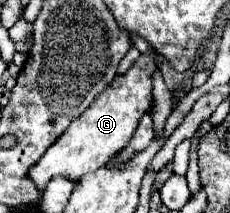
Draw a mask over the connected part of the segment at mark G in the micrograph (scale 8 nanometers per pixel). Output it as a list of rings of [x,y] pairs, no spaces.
[[[153,51],[141,55],[125,75],[117,75],[113,83],[97,95],[97,99],[83,115],[71,121],[65,133],[45,151],[39,163],[35,163],[27,173],[27,177],[39,191],[45,191],[47,183],[57,175],[65,175],[71,181],[79,181],[83,175],[103,167],[107,159],[111,159],[121,147],[127,145],[127,141],[135,133],[139,117],[147,111],[147,105],[151,105],[151,73],[155,71],[155,67],[157,61]]]

